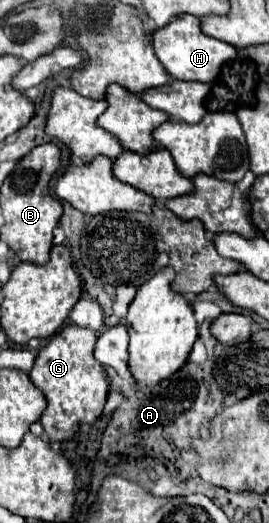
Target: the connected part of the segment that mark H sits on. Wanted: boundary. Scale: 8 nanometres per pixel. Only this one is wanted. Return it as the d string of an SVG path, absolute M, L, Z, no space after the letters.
M176 17L170 21L170 25L154 31L154 51L164 65L164 69L174 77L182 81L204 81L210 83L218 77L222 65L234 61L238 57L238 51L222 43L214 37L208 37L202 33L202 23L198 17Z

